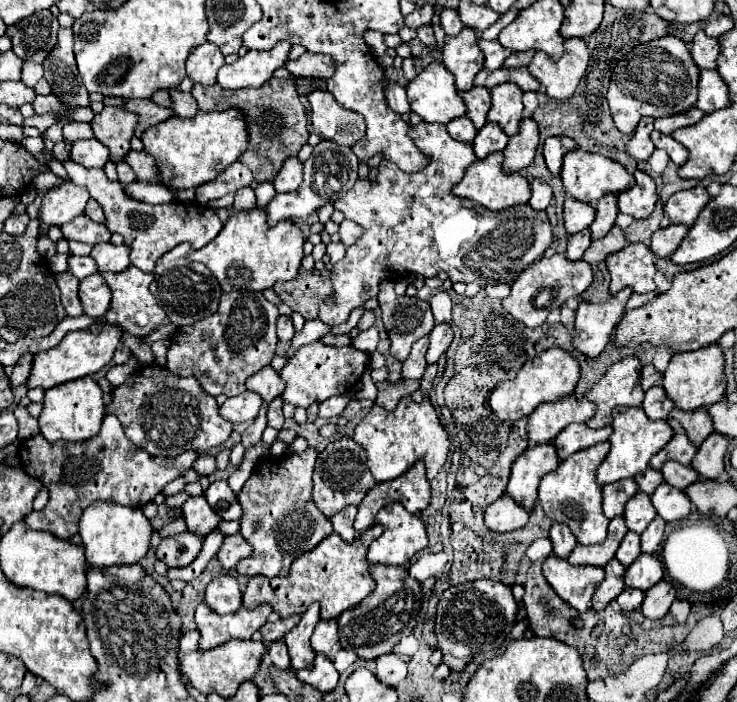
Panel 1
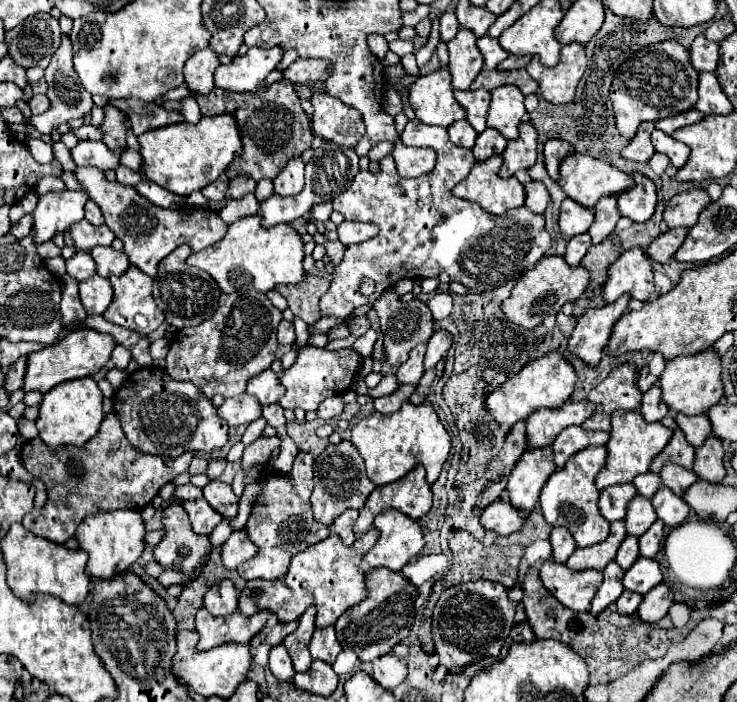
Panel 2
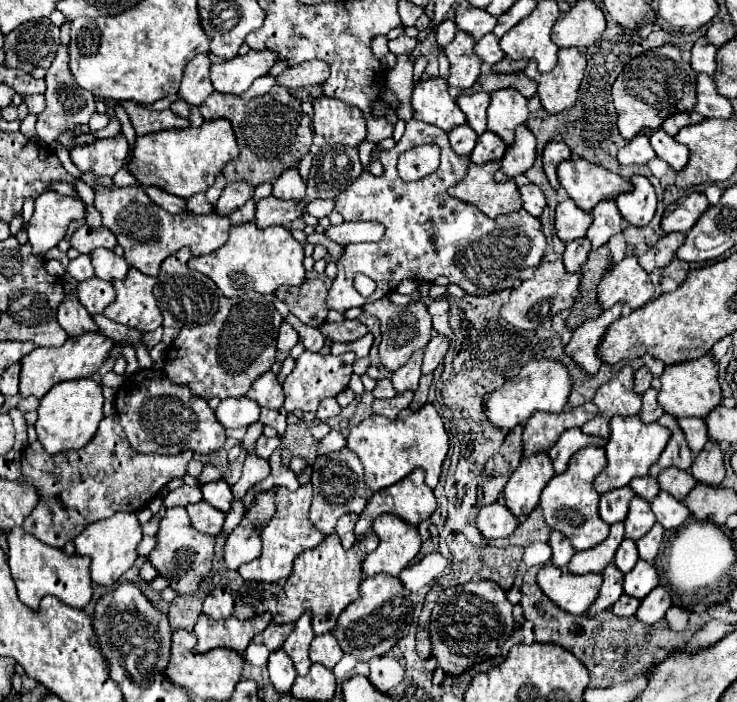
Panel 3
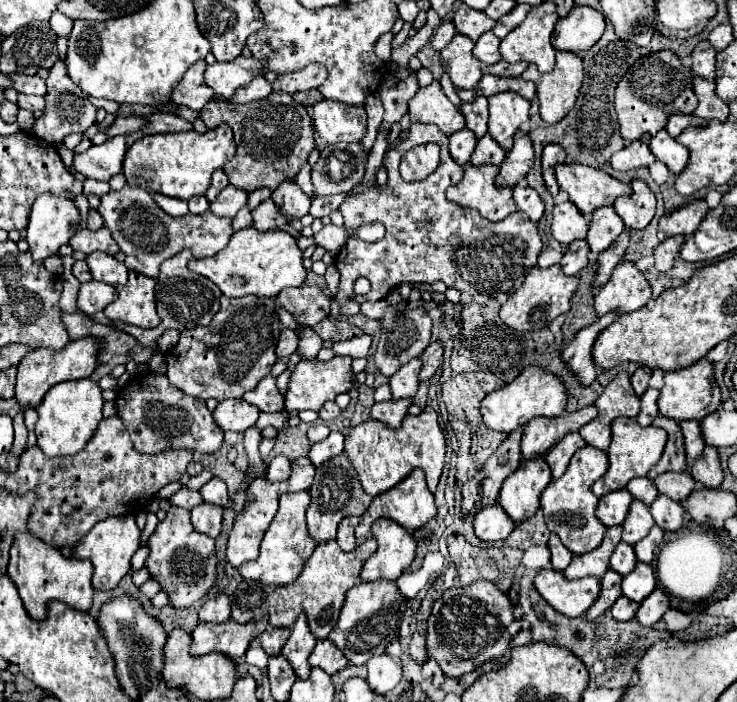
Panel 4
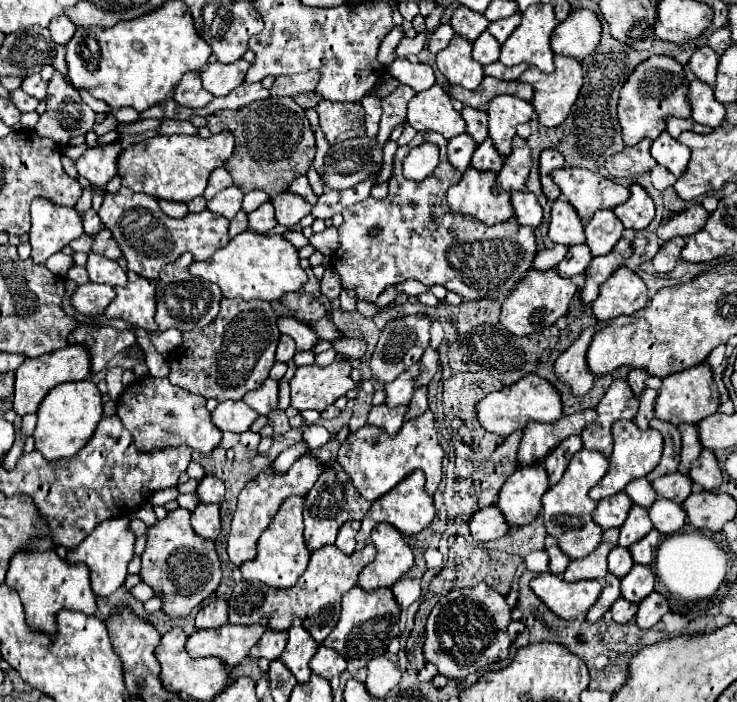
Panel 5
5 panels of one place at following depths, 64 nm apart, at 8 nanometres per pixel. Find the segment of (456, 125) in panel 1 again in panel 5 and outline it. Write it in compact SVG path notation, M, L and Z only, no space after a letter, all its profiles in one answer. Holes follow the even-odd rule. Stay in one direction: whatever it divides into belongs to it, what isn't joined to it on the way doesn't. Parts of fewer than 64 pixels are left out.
M464 132L460 136L454 136L448 142L448 160L450 160L450 164L454 164L456 170L464 172L470 166L470 158L472 158L474 150L476 150L476 142L472 140L472 136L468 136Z

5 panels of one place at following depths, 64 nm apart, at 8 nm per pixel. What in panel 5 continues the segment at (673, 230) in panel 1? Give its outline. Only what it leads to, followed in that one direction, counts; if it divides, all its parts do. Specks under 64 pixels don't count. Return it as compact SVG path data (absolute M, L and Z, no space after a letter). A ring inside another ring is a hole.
M672 238L672 240L668 240L660 246L658 254L652 258L656 274L668 274L668 272L674 270L674 264L676 264L684 244L686 244L684 238Z

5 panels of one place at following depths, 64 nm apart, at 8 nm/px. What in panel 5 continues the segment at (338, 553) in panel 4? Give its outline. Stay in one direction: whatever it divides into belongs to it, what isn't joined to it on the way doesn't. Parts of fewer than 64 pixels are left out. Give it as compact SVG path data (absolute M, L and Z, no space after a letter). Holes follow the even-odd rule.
M334 544L318 548L310 556L310 564L306 572L300 576L300 580L292 588L276 590L262 582L238 582L232 590L232 596L228 600L230 608L230 622L232 624L258 624L258 620L268 618L270 628L276 630L288 630L294 618L302 618L304 628L310 632L310 636L322 644L324 638L332 632L336 626L336 620L340 616L340 598L346 594L352 586L358 582L358 574L368 562L372 562L376 556L376 548L372 544L364 546L362 550L352 555L342 554Z

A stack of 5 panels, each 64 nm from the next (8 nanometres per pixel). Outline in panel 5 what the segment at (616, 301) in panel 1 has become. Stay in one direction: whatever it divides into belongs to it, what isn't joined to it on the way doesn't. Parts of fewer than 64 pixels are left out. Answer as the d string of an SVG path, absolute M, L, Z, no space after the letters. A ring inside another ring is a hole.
M594 326L586 328L572 342L572 346L556 358L556 364L554 364L558 378L564 380L572 388L572 392L580 396L586 394L594 384L594 374L588 370L588 362L586 362L586 352L590 348L594 334L596 334Z

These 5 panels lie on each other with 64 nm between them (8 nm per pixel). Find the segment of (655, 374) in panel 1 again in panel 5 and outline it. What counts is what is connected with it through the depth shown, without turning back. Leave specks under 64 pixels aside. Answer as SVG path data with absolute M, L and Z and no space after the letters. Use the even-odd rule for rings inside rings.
M632 368L630 370L630 374L628 374L628 384L630 384L630 388L632 388L632 392L634 392L634 396L638 398L640 394L642 394L642 390L646 388L646 378L648 378L648 372L644 370L644 368Z

